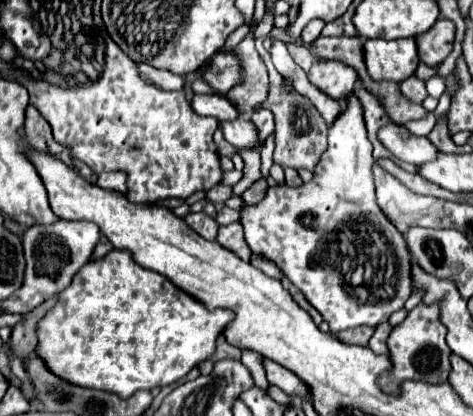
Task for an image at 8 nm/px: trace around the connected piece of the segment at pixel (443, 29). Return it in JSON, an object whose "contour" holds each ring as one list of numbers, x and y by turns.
{"contour":[[440,18,432,26,432,30,428,30,428,34,422,34,420,38,416,38,420,60,428,66,440,66,446,60,446,56,452,52,454,34,456,34,456,24]]}

